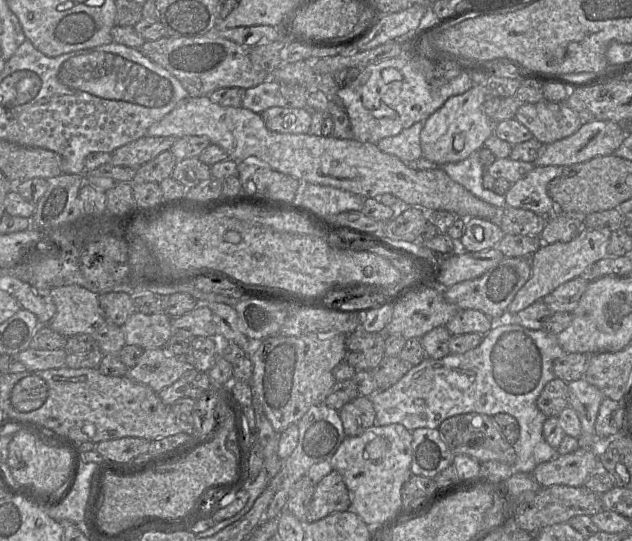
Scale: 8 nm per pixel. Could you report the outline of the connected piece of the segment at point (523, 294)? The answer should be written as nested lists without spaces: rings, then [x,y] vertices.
[[[583,227],[582,232],[569,242],[543,245],[530,257],[531,276],[516,293],[507,308],[507,316],[512,316],[536,301],[542,300],[560,285],[582,276],[595,262],[605,258],[611,232],[601,232]]]

